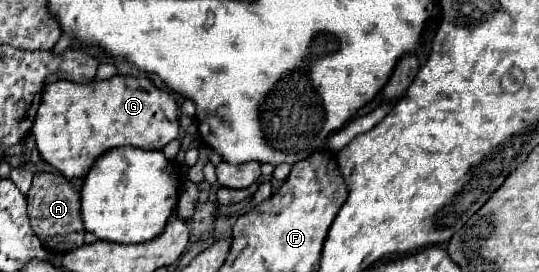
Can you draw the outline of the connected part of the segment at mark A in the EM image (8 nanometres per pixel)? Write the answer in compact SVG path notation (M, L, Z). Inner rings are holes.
M35 173L33 185L27 193L27 213L31 219L33 233L41 239L47 251L65 255L83 245L85 227L79 215L79 195L77 187L67 181L61 173Z

